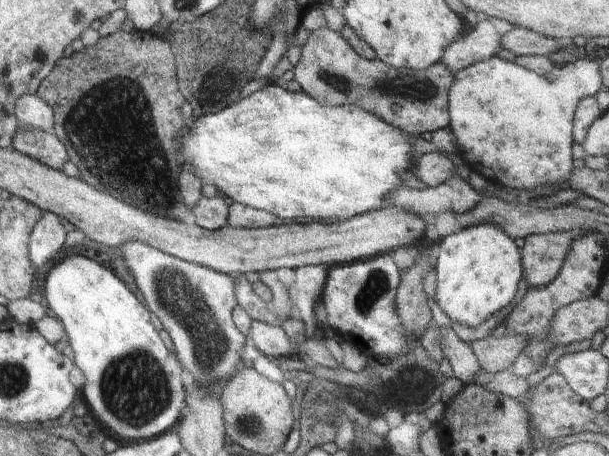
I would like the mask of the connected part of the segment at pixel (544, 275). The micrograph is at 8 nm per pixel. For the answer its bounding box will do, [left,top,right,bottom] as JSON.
[520,230,593,291]

